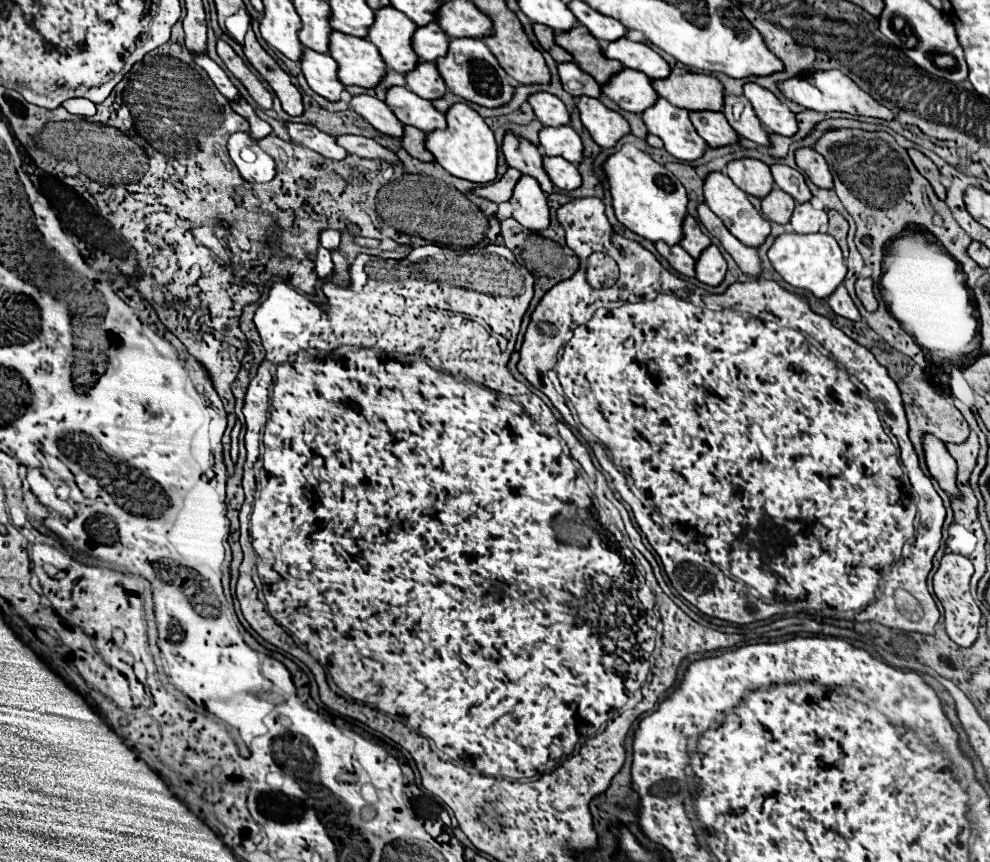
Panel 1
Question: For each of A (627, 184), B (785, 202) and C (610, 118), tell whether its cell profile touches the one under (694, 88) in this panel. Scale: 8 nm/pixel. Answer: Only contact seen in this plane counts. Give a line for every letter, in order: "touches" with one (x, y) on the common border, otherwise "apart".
A: apart
B: apart
C: apart

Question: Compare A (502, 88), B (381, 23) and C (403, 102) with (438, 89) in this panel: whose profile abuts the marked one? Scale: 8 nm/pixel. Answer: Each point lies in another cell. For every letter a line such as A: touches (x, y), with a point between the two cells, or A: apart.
A: touches (441, 77)
B: touches (412, 69)
C: touches (417, 94)

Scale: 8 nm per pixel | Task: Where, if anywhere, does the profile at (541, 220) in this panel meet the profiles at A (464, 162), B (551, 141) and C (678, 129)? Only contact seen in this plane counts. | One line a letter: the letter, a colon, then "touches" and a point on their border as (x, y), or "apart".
A: apart
B: apart
C: apart

